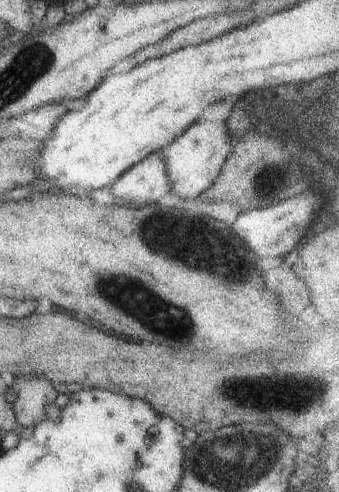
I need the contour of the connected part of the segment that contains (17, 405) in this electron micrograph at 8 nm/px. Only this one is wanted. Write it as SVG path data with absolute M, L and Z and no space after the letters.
M40 375L14 379L10 389L13 388L17 394L16 402L12 405L17 414L17 424L21 430L35 427L47 418L46 406L55 404L57 392L54 386Z

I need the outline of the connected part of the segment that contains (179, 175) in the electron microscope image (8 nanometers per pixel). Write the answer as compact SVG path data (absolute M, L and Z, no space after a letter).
M227 120L222 122L199 122L191 124L174 142L161 148L167 175L171 182L171 193L189 201L210 190L217 174L220 174L235 140L231 139Z

